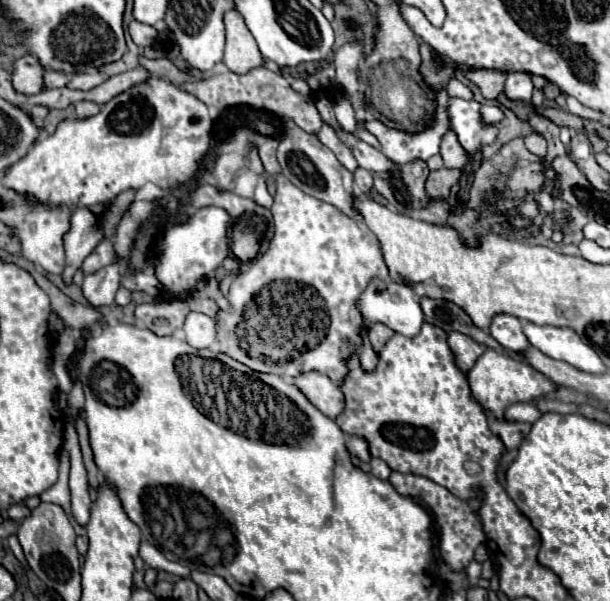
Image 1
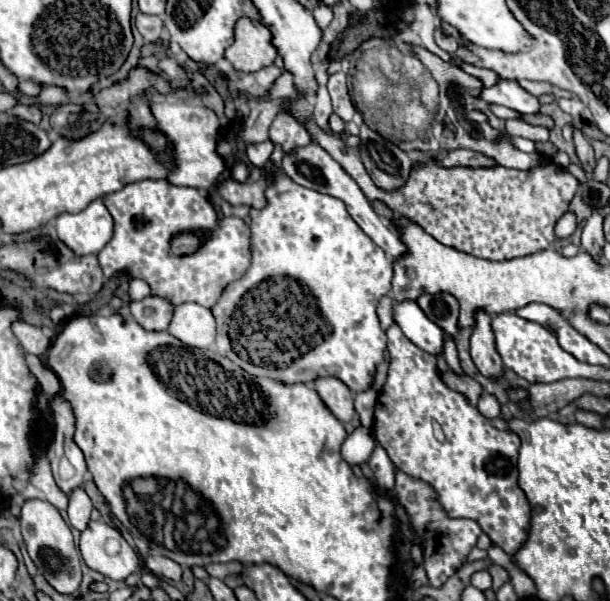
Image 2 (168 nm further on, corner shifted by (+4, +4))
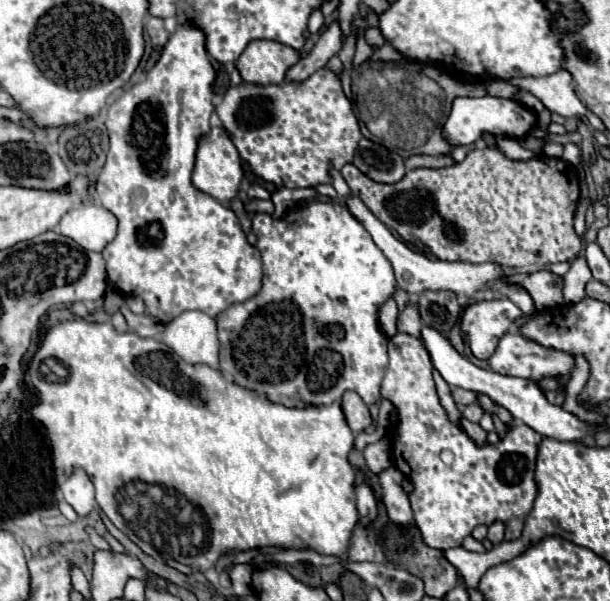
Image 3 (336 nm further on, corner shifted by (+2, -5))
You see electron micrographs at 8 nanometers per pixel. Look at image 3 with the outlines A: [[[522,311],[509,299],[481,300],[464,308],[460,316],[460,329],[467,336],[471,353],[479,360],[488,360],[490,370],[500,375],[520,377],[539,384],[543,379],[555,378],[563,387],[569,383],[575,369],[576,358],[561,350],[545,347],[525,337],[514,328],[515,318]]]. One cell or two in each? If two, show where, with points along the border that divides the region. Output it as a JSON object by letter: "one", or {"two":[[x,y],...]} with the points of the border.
{"A":{"two":[[513,328],[505,332],[498,339],[496,347],[488,360]]}}

